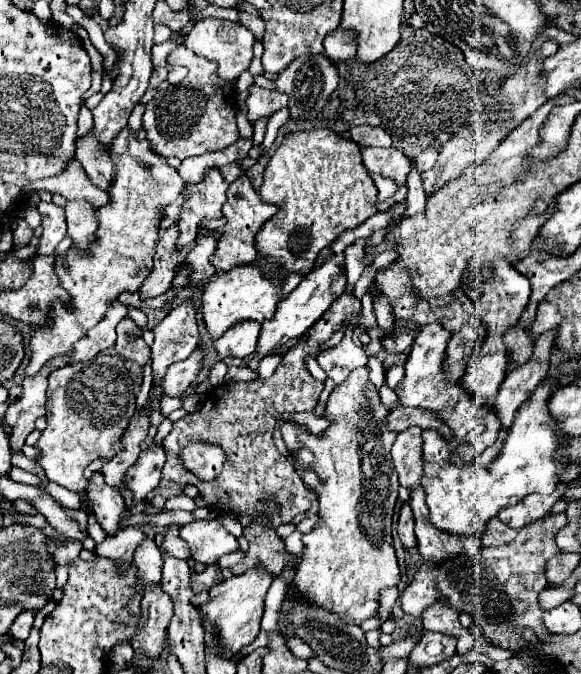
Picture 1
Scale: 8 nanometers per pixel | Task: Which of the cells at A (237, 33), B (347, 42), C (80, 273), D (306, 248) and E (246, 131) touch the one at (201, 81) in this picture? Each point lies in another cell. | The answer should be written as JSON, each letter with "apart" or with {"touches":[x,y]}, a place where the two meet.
{"A":{"touches":[207,59]},"B":"apart","C":{"touches":[151,144]},"D":"apart","E":{"touches":[236,122]}}

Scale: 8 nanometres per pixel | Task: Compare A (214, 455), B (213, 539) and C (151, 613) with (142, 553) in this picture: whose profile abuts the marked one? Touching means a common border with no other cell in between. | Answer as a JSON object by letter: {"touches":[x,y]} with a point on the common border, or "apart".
{"A":"apart","B":"apart","C":{"touches":[150,585]}}

